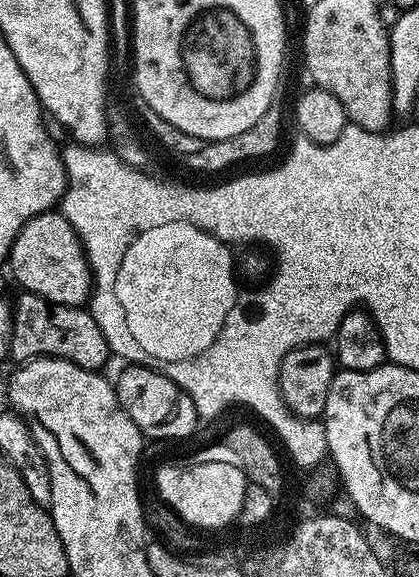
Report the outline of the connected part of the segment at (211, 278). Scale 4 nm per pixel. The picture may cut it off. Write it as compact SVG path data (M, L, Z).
M185 224L153 228L129 248L129 256L121 264L121 276L117 276L117 296L125 304L133 336L153 356L165 356L165 360L193 356L193 352L201 352L213 340L217 324L223 324L221 316L233 304L229 252L221 248L221 241L209 240L209 236L201 236L201 232L185 228Z

